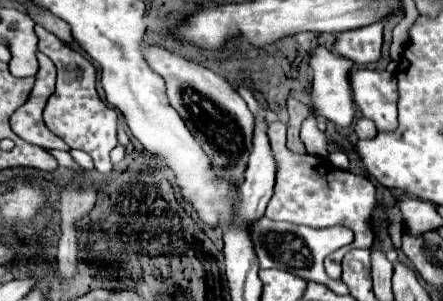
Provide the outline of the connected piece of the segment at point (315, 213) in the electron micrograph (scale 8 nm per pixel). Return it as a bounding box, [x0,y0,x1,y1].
[264,121,378,279]

